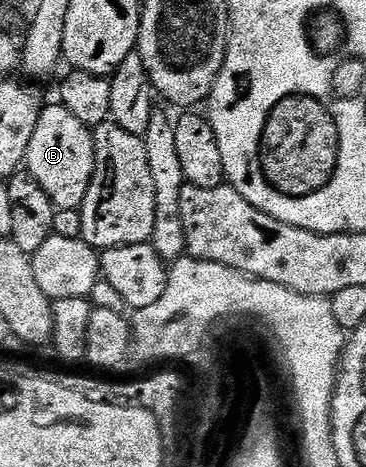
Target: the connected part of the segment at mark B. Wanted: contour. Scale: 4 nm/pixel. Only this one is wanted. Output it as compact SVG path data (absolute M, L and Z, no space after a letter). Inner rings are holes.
M49 103L42 109L32 140L25 149L26 171L43 188L56 209L75 208L93 188L95 179L95 138L62 103Z

